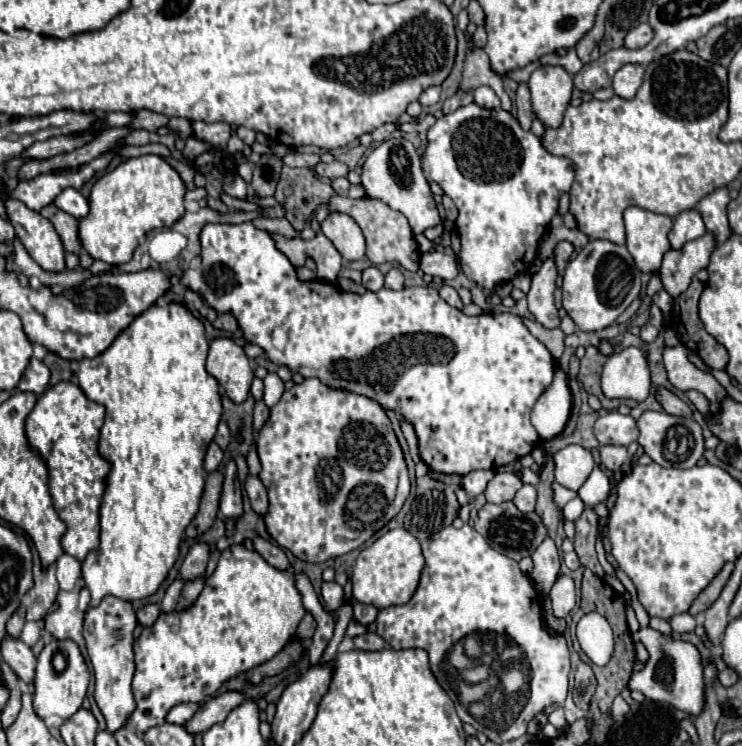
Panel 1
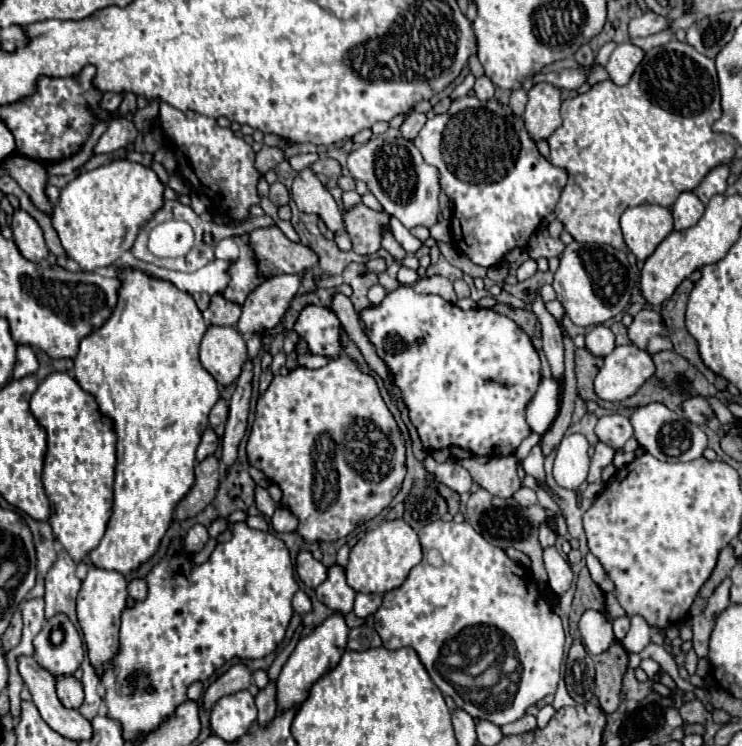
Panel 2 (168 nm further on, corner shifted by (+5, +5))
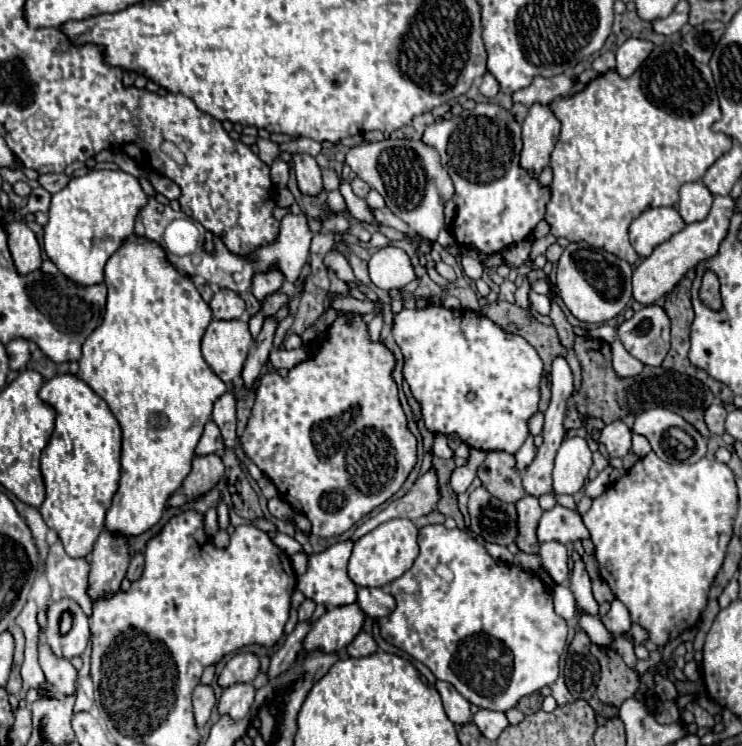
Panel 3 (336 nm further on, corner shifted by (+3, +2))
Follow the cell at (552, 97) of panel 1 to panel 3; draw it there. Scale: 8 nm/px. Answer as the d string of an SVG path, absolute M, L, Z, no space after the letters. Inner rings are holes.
M533 104L523 122L523 152L521 166L541 174L549 164L549 156L559 138L561 122L547 104Z

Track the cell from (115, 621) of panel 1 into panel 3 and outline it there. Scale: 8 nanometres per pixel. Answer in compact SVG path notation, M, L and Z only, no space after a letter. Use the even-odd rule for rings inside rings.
M107 530L95 542L91 554L91 572L89 572L89 588L87 594L93 602L119 592L121 582L127 574L129 566L129 544L123 538L109 534Z

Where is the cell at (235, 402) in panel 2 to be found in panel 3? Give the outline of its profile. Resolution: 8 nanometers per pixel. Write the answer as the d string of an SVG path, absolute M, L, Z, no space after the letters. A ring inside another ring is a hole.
M275 318L269 320L269 324L265 324L265 328L261 330L261 334L255 338L251 350L249 350L249 356L247 356L247 362L243 366L243 384L245 388L253 388L255 380L259 378L259 372L263 368L263 364L267 362L269 358L269 352L271 352L271 346L273 346L273 334L275 334Z

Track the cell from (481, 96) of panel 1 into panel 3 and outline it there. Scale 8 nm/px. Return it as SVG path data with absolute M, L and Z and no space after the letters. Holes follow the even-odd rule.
M489 72L483 76L483 82L481 82L481 86L479 86L479 92L481 92L483 96L487 96L487 98L497 96L497 92L499 92L499 84L497 84L497 80L495 80Z

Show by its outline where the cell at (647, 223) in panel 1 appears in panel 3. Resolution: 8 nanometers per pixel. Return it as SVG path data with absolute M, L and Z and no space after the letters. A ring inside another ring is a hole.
M649 208L639 214L629 226L629 240L641 258L647 258L653 248L685 226L675 208Z

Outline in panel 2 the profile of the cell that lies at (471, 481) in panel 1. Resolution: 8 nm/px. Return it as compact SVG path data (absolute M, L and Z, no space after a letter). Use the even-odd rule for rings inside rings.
M427 457L423 463L425 471L433 473L435 479L447 487L451 487L457 493L467 493L473 485L473 479L469 475L467 469L463 469L461 465L453 465L453 463L435 463L433 457Z

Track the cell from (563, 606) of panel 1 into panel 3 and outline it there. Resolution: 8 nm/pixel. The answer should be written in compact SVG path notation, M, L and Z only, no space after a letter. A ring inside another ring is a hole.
M543 542L539 548L543 568L549 572L555 584L563 584L569 578L569 554L561 542Z

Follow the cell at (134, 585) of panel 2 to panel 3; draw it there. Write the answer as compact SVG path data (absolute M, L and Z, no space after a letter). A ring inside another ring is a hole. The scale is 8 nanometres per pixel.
M137 554L137 556L131 560L131 564L129 564L129 572L127 572L129 582L139 580L141 574L143 574L143 568L145 568L145 558L143 558L143 554Z

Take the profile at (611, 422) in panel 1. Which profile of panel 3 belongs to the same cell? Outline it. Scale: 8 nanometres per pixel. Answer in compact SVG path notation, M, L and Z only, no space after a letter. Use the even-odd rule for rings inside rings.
M615 420L601 430L601 442L611 458L623 458L631 450L631 428L623 420Z

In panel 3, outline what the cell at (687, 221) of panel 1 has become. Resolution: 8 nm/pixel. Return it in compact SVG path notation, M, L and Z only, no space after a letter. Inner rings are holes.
M689 182L681 186L679 214L685 224L705 220L711 210L711 204L713 204L713 196L701 182Z

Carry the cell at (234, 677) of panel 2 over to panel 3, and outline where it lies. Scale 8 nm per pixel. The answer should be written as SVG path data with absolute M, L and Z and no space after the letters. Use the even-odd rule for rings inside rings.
M241 652L241 654L235 654L225 664L217 682L221 688L229 688L239 682L253 682L257 674L259 674L259 658L249 652Z

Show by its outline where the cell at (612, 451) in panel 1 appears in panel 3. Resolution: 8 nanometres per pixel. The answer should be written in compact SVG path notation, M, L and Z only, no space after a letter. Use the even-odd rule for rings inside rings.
M597 450L597 452L593 452L593 466L591 466L591 472L589 472L589 480L593 480L603 468L607 468L609 466L609 460Z

